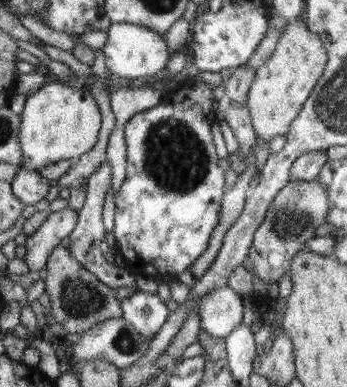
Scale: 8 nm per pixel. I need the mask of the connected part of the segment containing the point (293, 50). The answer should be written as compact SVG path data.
M300 18L282 30L273 55L255 71L255 78L248 90L246 106L253 130L261 140L270 142L272 138L286 136L291 123L325 70L327 56L323 42Z

